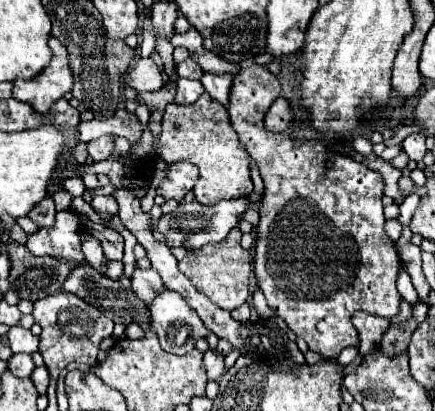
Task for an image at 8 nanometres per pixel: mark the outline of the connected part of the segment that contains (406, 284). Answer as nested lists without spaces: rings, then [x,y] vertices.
[[[401,265],[399,275],[397,275],[397,289],[399,289],[401,297],[403,297],[407,303],[413,305],[415,301],[419,301],[419,295],[417,295],[417,291],[415,291],[413,283],[411,283],[411,277],[409,277],[409,273],[403,269],[403,265]]]

